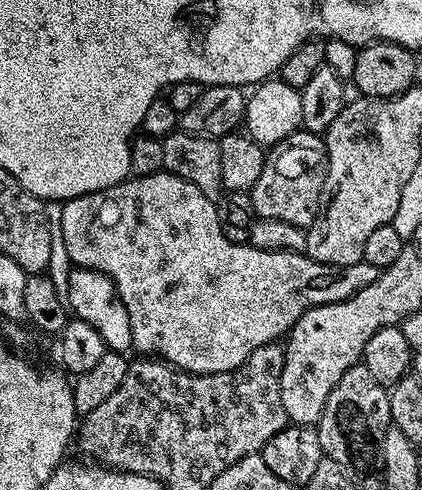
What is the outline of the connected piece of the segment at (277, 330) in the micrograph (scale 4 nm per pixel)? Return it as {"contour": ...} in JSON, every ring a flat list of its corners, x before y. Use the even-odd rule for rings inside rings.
{"contour":[[155,172,149,176,132,176,120,184,110,186,106,190,91,192,85,196,79,196,73,200,63,201,62,210,62,239,66,246,66,254,71,263,77,268,89,268,95,272,106,274,111,278,116,288,116,297,126,306,126,314,130,314,130,334,132,335,132,347,137,353,151,354,153,357,166,360,183,372,197,372,197,374,214,374,215,372,229,372,246,358,254,350,258,350,267,344,275,344,281,338,287,337,292,327,306,314,306,310,337,304,343,300,351,300,358,290,366,290,370,282,380,277,381,269,370,266,365,260,354,262,350,266,330,266,326,262,311,260,304,252,275,252,274,250,262,250,253,244,235,244,222,234,222,226,218,226,218,210,215,203,198,186,178,178,172,172]]}

